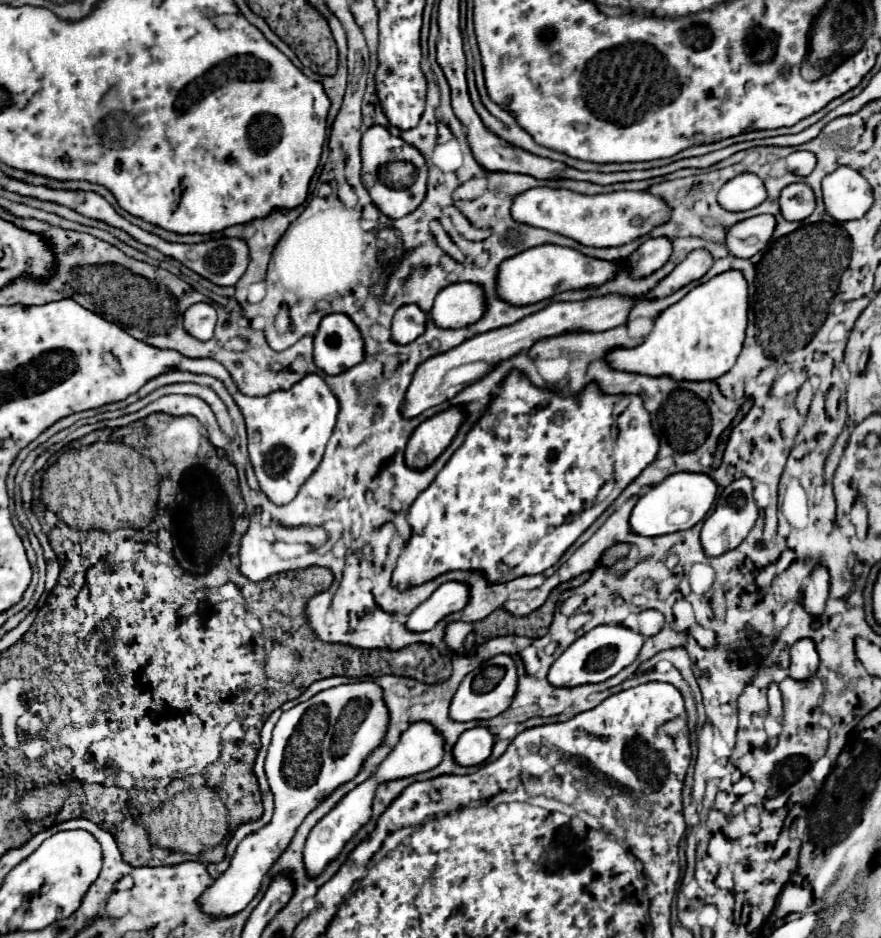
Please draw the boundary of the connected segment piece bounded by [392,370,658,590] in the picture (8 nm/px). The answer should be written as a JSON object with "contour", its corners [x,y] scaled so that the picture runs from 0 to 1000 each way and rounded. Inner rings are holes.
{"contour":[[[583,394],[561,422],[554,439],[531,461],[527,473],[465,539],[463,557],[468,561],[468,571],[445,612],[445,623],[454,629],[486,620],[518,606],[547,608],[558,623],[617,610],[638,595],[654,574],[745,488],[747,467],[726,422],[715,424],[711,439],[699,450],[695,439],[708,422],[686,422],[679,418],[677,409],[665,412],[663,422],[658,420],[658,424],[647,426],[642,420],[627,420],[624,416],[604,412],[599,403]],[[688,516],[690,529],[683,531],[683,520]]]}

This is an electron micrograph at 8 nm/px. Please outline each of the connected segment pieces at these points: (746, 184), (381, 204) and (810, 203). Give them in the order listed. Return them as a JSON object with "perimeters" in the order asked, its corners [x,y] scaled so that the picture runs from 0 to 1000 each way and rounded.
{"perimeters":[[[[851,183],[826,192],[815,205],[817,220],[829,226],[858,222],[867,213],[869,213],[867,194],[858,186],[851,186]]],[[[422,134],[411,145],[411,194],[418,203],[418,207],[422,209],[422,215],[431,222],[431,226],[436,230],[456,232],[456,230],[470,226],[484,209],[484,171],[477,164],[477,160],[472,160],[468,154],[459,151],[456,147],[445,145],[434,134]]],[[[897,196],[885,207],[885,226],[897,237],[917,232],[924,226],[924,220],[924,205],[917,196]]]]}

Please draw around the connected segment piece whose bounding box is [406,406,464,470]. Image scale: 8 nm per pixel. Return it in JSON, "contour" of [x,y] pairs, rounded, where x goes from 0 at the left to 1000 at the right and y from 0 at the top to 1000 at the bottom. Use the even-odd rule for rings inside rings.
{"contour":[[[504,437],[486,448],[481,448],[463,469],[461,495],[470,501],[481,501],[488,497],[513,471],[522,450],[527,450],[527,437]]]}

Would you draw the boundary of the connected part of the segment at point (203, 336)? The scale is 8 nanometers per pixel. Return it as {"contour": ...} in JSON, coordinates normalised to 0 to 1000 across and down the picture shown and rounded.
{"contour":[[[234,322],[218,324],[209,333],[209,352],[213,352],[213,356],[218,356],[225,362],[238,362],[243,356],[243,348],[245,330]]]}

